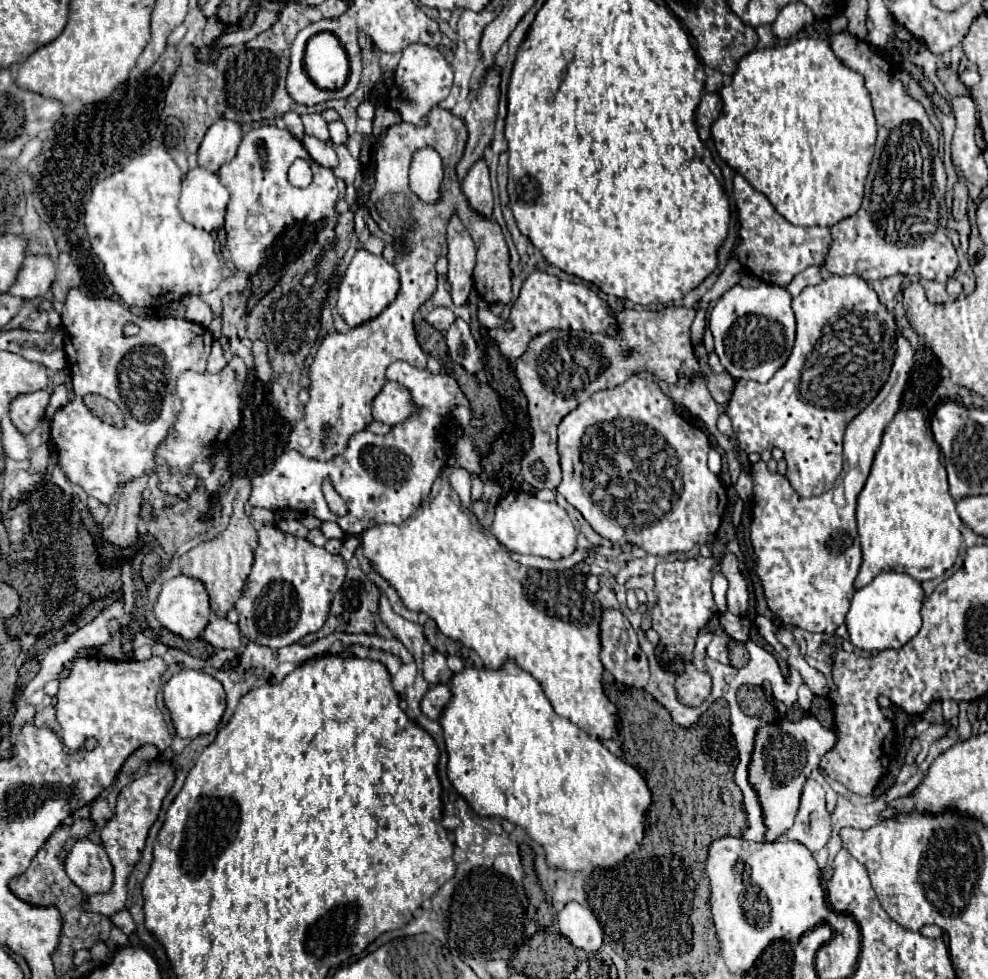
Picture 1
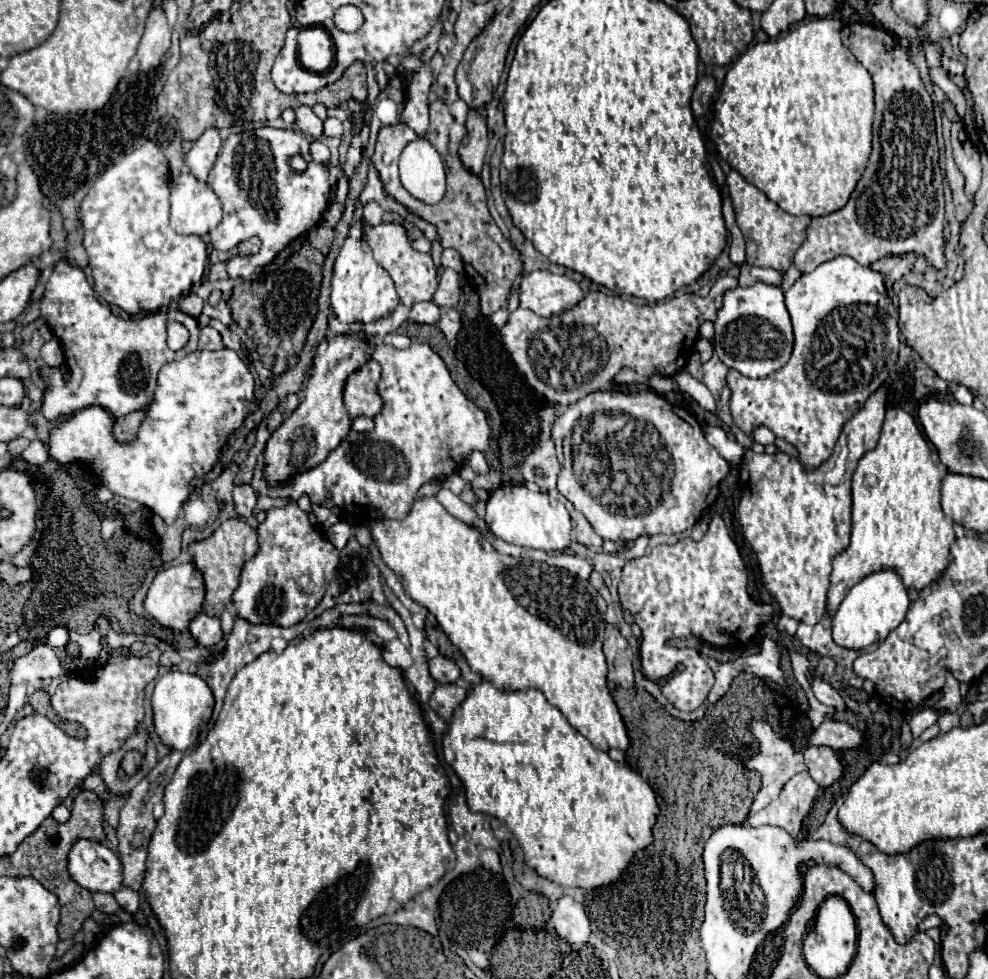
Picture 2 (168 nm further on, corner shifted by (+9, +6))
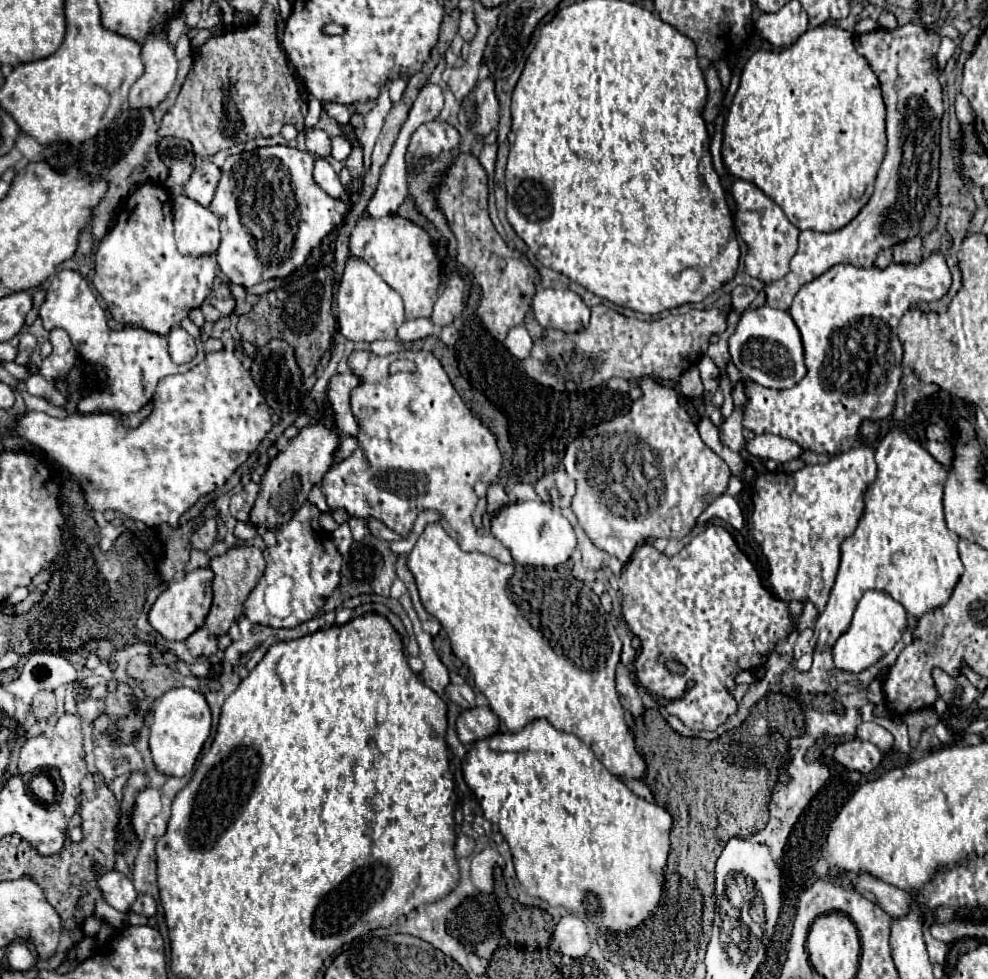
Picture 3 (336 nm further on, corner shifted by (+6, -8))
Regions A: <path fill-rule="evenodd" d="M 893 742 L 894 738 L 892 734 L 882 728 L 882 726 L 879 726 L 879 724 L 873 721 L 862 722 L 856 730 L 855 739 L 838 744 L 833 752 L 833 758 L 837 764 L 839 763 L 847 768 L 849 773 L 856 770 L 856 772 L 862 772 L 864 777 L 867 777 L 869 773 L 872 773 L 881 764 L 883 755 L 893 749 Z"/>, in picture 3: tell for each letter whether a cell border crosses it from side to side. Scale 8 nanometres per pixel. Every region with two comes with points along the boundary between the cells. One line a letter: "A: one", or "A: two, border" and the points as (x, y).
A: two, border (855, 738), (858, 737), (862, 740), (871, 741), (884, 753)

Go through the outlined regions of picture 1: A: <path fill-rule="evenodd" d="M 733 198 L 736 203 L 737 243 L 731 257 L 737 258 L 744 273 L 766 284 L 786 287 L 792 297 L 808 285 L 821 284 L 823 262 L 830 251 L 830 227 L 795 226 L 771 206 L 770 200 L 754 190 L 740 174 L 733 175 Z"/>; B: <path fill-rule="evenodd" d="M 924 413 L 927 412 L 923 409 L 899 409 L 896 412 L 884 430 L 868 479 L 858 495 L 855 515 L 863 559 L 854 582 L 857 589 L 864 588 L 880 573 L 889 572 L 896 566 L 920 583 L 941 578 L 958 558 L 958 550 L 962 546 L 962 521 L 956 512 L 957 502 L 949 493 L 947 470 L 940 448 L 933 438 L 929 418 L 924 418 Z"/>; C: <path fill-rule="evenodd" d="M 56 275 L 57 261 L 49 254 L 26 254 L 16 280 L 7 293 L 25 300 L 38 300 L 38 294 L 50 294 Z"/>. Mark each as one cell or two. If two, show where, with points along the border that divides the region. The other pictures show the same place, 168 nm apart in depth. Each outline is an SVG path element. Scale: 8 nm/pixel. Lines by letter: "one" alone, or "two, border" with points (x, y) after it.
A: two, border (822, 265), (809, 265), (786, 287)
B: one
C: one

